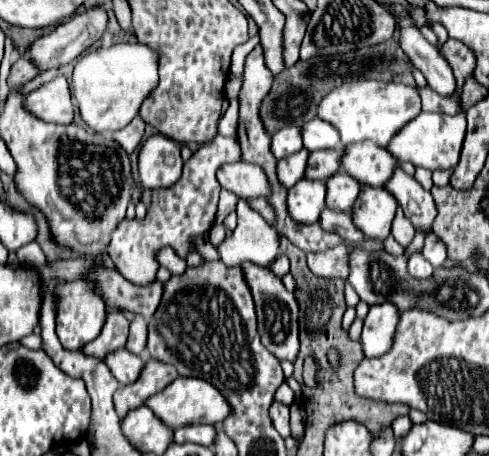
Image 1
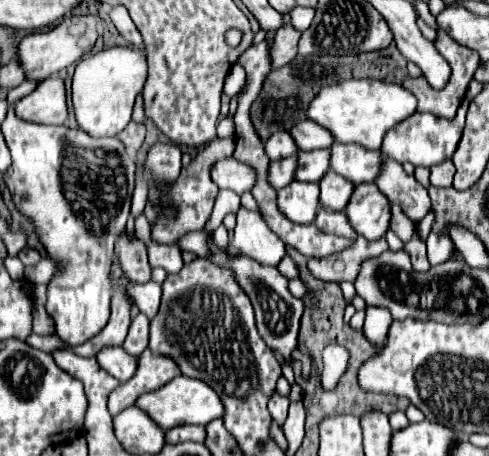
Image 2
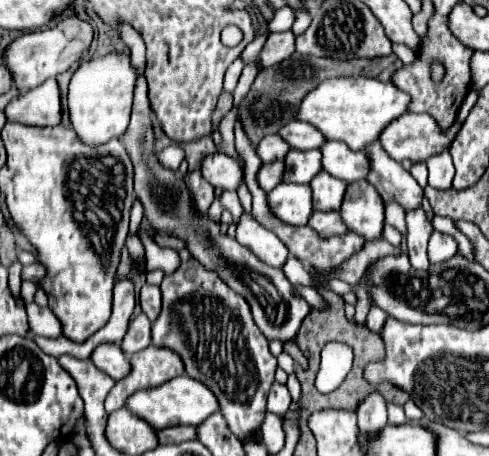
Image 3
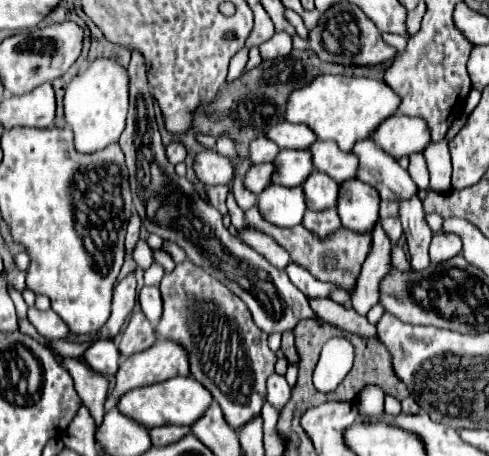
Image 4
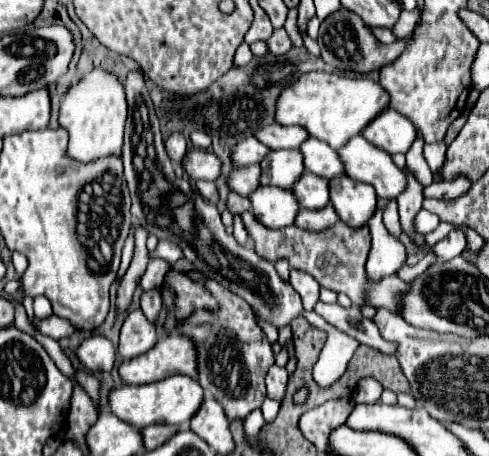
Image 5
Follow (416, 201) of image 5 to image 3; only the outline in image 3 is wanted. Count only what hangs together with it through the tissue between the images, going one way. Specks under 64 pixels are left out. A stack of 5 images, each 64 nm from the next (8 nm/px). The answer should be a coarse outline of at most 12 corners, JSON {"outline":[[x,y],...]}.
{"outline":[[424,210],[406,212],[406,246],[416,270],[430,266],[426,256],[432,226]]}

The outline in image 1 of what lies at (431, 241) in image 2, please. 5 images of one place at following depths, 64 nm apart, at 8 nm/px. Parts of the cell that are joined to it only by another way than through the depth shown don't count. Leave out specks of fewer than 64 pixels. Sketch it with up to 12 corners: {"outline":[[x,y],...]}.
{"outline":[[428,234],[422,256],[434,266],[446,260],[444,242]]}

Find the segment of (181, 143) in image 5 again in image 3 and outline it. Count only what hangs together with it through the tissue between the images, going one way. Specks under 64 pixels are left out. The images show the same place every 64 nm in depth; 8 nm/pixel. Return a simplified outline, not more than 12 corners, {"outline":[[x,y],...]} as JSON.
{"outline":[[178,144],[158,152],[164,168],[176,172],[184,160]]}

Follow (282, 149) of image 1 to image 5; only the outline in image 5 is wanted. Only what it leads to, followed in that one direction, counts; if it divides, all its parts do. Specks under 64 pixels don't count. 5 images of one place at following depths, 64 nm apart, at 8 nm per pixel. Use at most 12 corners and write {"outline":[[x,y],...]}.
{"outline":[[254,136],[232,150],[236,166],[260,164],[270,152]]}

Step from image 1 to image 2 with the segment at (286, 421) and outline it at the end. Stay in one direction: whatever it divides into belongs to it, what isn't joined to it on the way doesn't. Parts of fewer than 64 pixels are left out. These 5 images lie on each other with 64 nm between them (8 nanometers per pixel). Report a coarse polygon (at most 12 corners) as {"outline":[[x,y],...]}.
{"outline":[[274,392],[268,410],[280,428],[288,416],[290,400]]}

